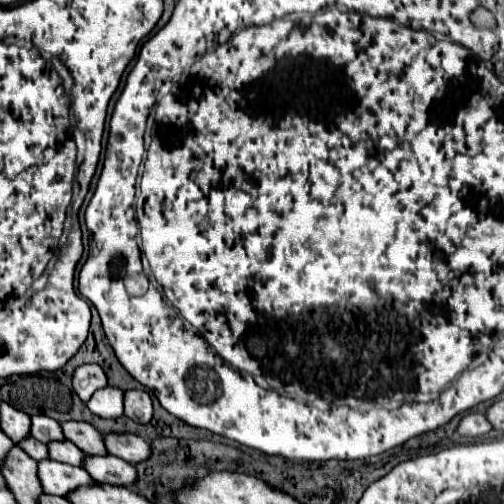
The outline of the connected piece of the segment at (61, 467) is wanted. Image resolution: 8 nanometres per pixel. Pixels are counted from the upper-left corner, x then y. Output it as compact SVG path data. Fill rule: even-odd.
M43 459L43 463L39 463L39 481L43 493L61 497L77 489L79 485L93 483L93 479L87 471L83 471L83 467L71 467L69 463L59 463L53 459Z

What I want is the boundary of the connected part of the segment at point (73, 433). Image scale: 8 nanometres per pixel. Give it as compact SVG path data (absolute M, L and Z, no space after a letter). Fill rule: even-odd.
M61 423L65 439L73 441L83 453L87 455L107 455L107 449L103 445L101 433L91 423Z

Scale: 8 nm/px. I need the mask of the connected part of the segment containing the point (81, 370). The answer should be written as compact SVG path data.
M87 363L87 365L79 365L73 373L73 389L79 395L81 401L89 401L91 395L107 385L107 377L103 373L103 369L95 363Z

